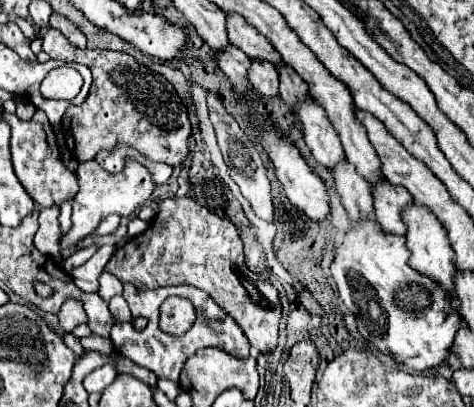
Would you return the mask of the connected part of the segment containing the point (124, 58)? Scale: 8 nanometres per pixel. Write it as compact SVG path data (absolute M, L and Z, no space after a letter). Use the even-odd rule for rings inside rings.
M49 29L43 35L43 51L51 59L83 63L93 73L93 85L87 101L67 109L71 126L66 131L65 142L66 145L73 145L73 155L79 161L89 161L101 149L113 149L117 143L127 143L147 159L173 167L185 161L189 153L187 139L191 129L187 107L163 75L137 63L127 53L79 49L55 29Z

